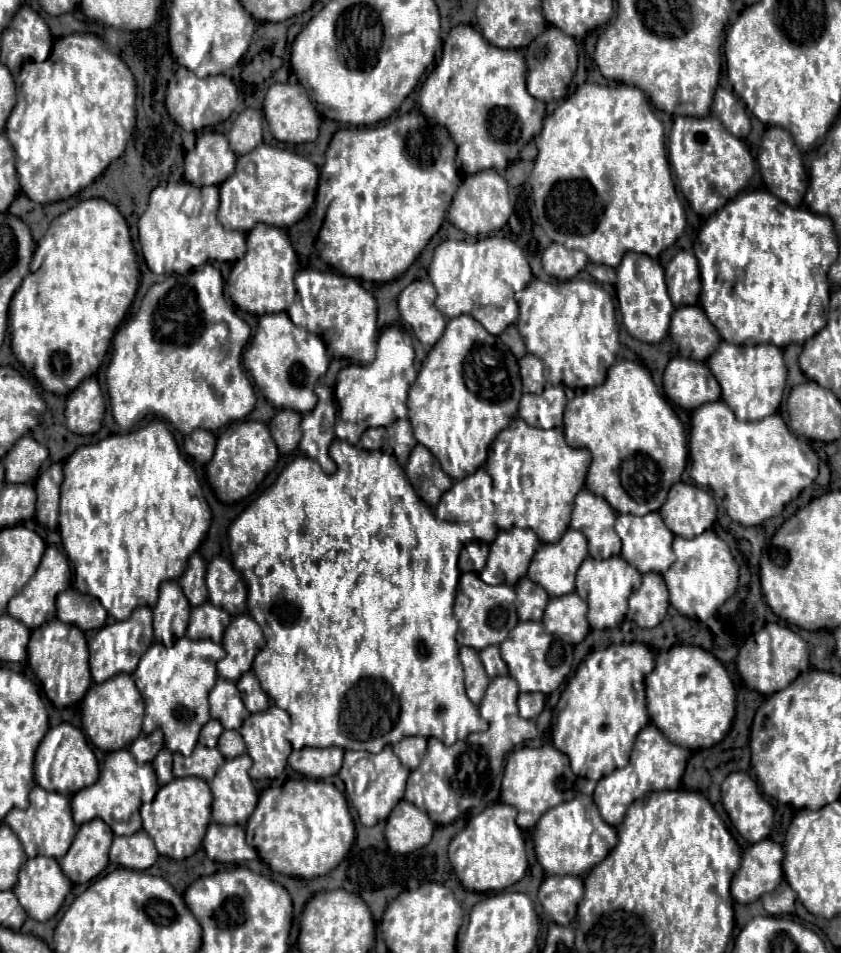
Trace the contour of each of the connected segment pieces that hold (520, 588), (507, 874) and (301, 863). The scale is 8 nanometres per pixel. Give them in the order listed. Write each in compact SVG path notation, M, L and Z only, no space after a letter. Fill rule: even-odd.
M523 577L517 581L515 585L515 593L517 593L517 615L521 621L541 621L543 611L545 611L545 603L549 601L549 595L545 593L545 589L537 583L533 583L531 579Z
M495 803L475 815L467 827L457 833L449 845L449 861L469 891L503 891L521 881L527 871L527 853L521 829L515 823L517 809L505 803Z
M288 779L285 785L269 787L261 793L257 809L247 823L247 839L259 857L269 863L271 871L313 879L327 875L348 855L355 841L355 825L345 795L333 783Z

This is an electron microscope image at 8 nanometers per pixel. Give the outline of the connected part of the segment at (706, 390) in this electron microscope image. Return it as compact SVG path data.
M683 357L671 359L665 367L663 389L669 403L689 411L721 397L721 387L709 367L701 361Z

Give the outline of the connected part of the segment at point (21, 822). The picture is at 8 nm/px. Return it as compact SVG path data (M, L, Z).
M35 785L29 793L29 807L27 809L11 809L5 817L5 825L9 825L13 829L13 833L19 837L27 857L45 855L45 857L61 859L67 853L67 849L71 847L75 833L77 833L77 827L71 819L69 797L55 793L55 791L45 791L39 785Z

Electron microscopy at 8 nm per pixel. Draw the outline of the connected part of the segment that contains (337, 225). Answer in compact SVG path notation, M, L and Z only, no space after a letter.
M419 109L409 111L405 117L389 119L363 129L337 131L325 153L327 161L320 168L314 205L317 216L325 216L316 240L321 259L341 275L371 283L387 283L403 275L425 249L429 239L439 231L445 221L445 211L462 182L455 167L457 149L453 139L449 139L447 129L421 115Z

